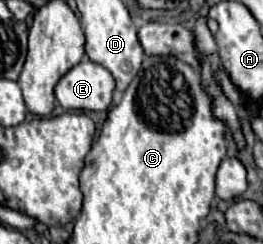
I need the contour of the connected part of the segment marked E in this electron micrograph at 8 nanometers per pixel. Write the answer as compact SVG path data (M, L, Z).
M81 60L55 86L55 98L65 110L107 110L113 102L115 78L107 68Z

